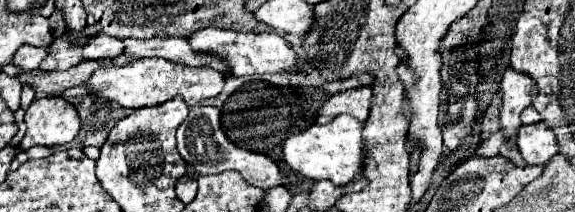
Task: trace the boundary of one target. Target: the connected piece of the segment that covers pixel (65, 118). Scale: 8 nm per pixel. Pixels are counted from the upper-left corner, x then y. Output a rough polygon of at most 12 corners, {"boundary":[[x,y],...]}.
{"boundary":[[61,96],[33,100],[21,150],[71,142],[81,120]]}

